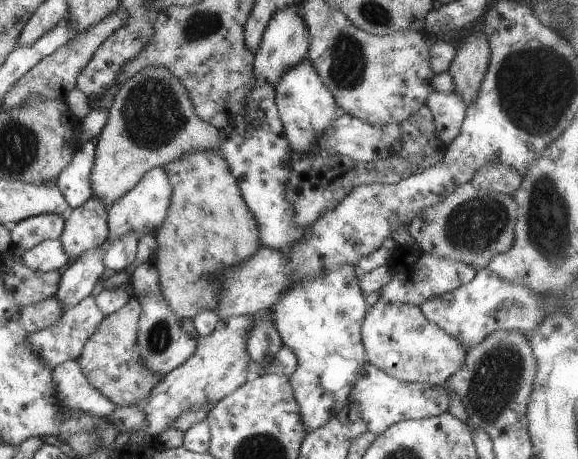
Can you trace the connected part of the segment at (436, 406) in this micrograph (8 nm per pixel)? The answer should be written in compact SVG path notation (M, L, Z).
M367 362L362 363L362 371L348 391L348 401L360 409L360 419L366 423L367 431L374 436L383 433L397 422L438 416L449 409L448 393L443 387L430 387L429 384L422 385L419 382L402 382Z

